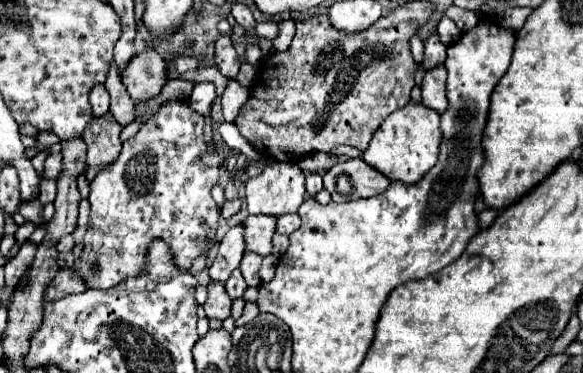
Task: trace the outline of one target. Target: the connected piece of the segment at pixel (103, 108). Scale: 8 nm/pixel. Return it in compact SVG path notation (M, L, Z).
M97 84L93 90L91 90L91 96L89 96L89 102L93 106L93 116L105 116L109 112L109 92L105 90L103 84Z

